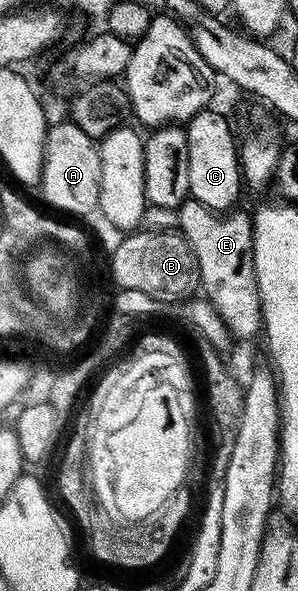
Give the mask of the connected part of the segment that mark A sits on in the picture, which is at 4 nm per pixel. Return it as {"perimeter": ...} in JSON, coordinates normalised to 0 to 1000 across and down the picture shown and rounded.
{"perimeter":[[[218,200],[205,210],[178,208],[161,218],[161,232],[148,242],[148,279],[141,281],[141,294],[134,296],[134,310],[128,313],[128,323],[148,330],[148,338],[174,352],[191,352],[201,359],[232,359],[242,369],[262,369],[248,365],[282,365],[282,369],[305,367],[309,360],[326,357],[336,350],[336,310],[342,308],[342,267],[336,266],[336,254],[326,239],[302,227],[289,227],[289,220],[275,220],[238,201]]]}

